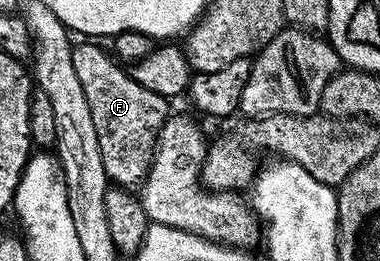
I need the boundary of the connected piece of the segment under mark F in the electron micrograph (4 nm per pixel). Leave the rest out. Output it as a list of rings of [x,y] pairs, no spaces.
[[[76,44],[71,54],[81,91],[85,91],[89,123],[97,130],[97,143],[101,143],[101,163],[105,163],[107,180],[119,187],[142,186],[151,170],[156,138],[169,116],[168,98],[141,87],[108,50],[107,54],[99,46],[102,44],[87,44],[91,45]]]

